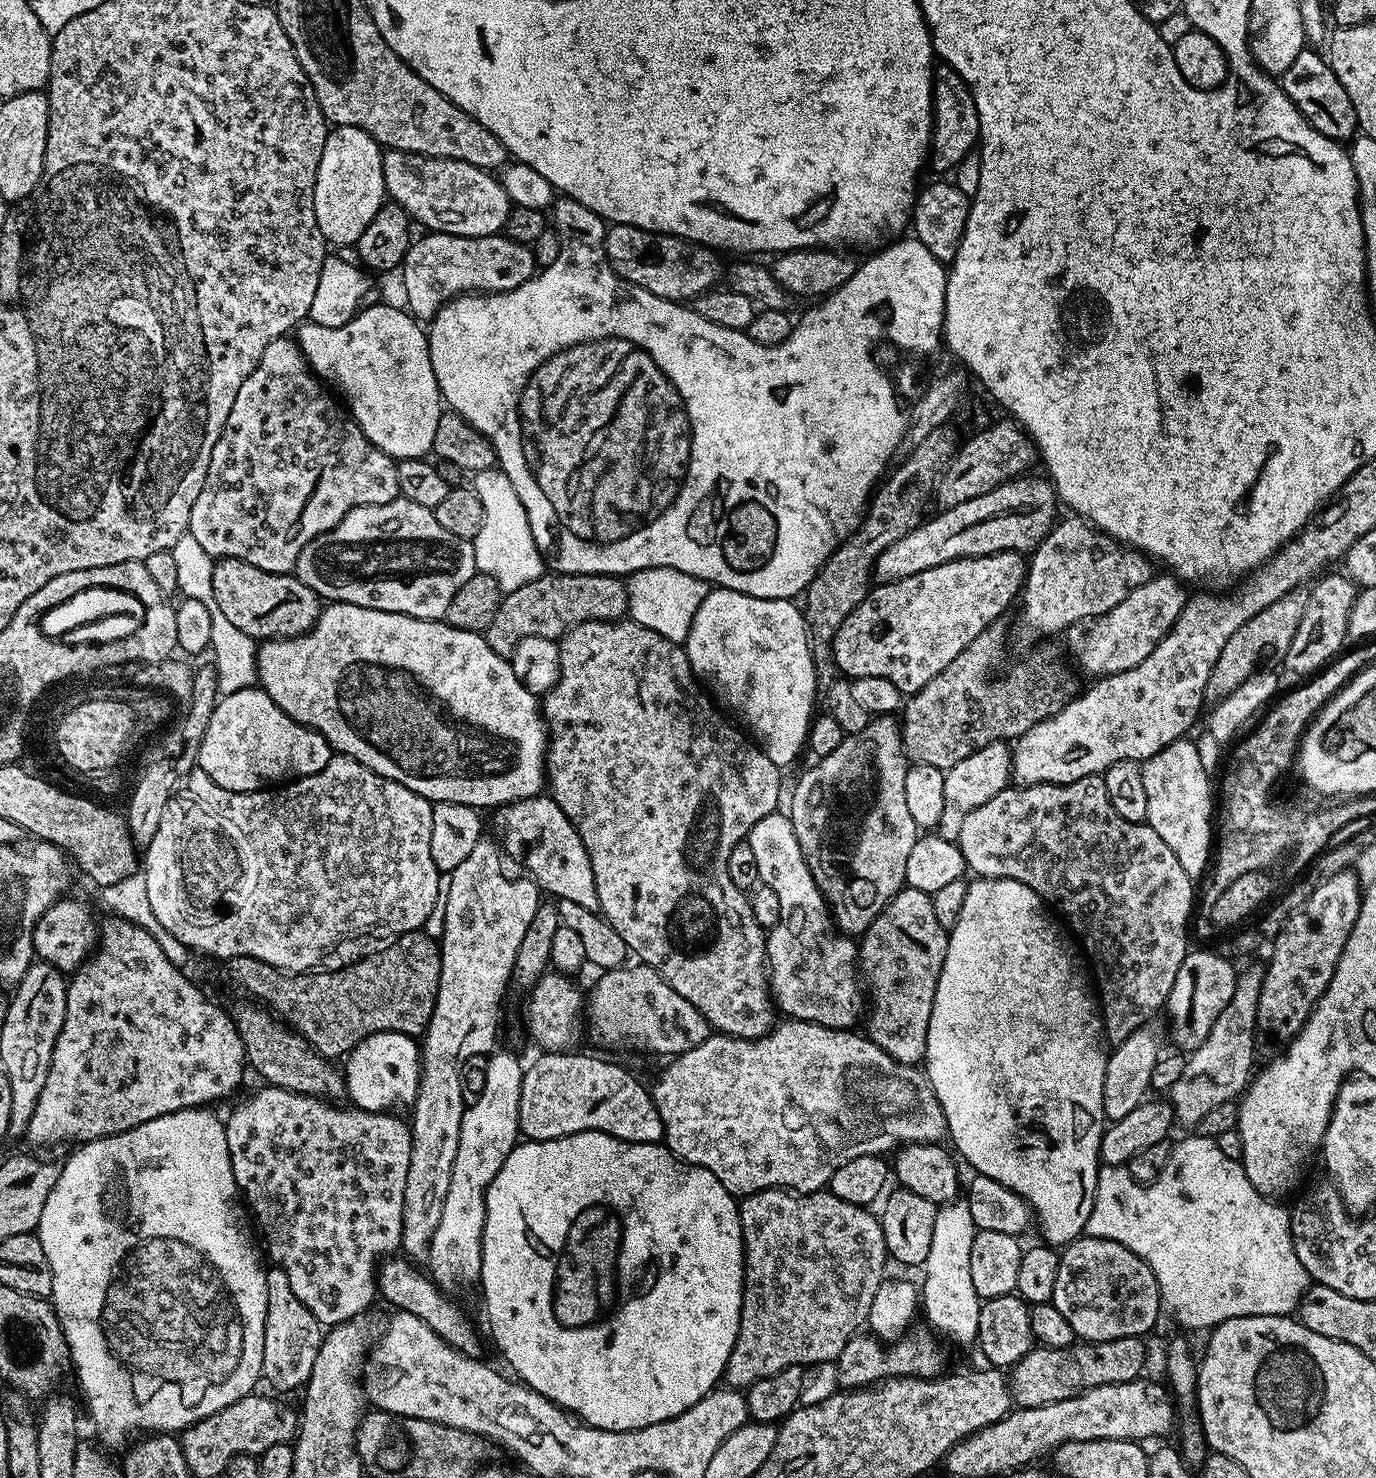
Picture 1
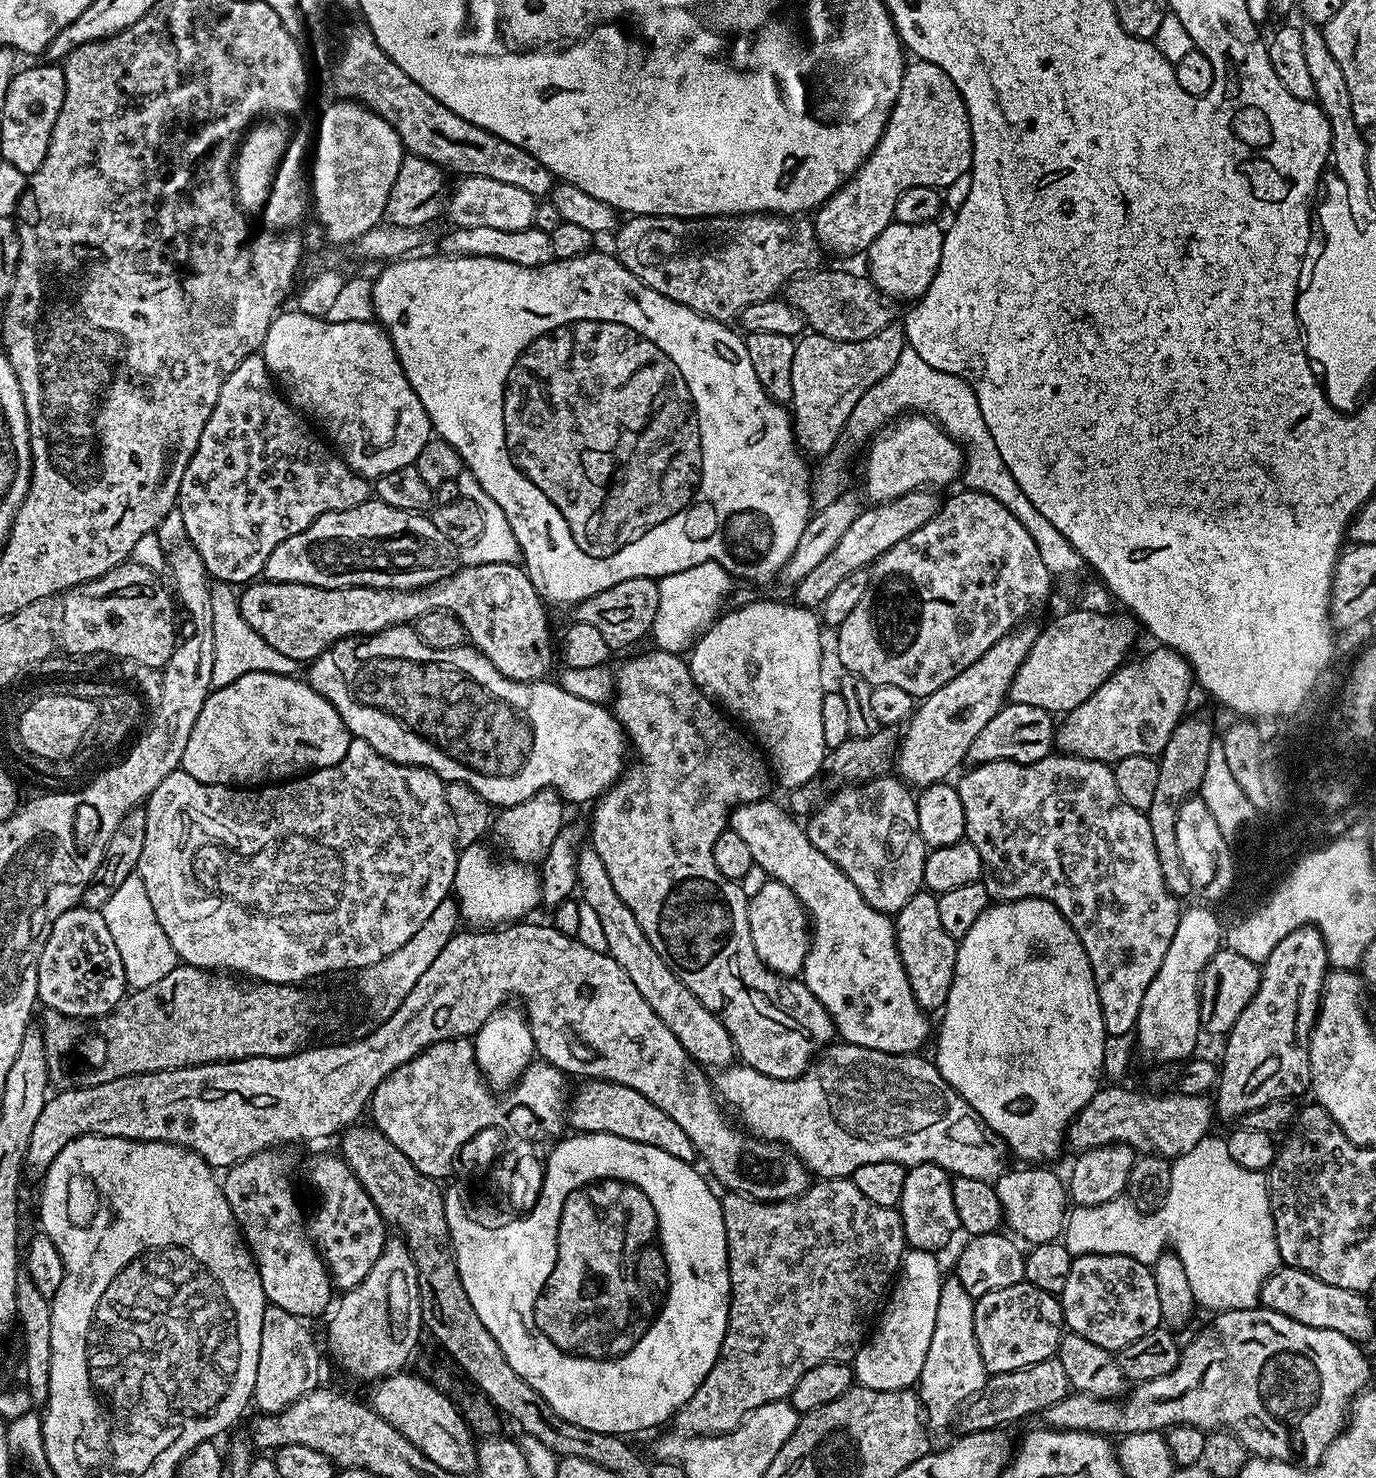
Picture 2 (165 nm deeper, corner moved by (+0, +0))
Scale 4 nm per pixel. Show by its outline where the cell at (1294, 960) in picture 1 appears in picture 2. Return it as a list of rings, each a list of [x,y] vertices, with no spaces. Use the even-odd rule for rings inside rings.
[[[1314,927],[1299,928],[1294,934],[1286,934],[1270,958],[1262,965],[1260,985],[1250,998],[1250,1006],[1238,1014],[1238,1022],[1228,1033],[1224,1044],[1224,1061],[1219,1061],[1220,1078],[1214,1089],[1214,1112],[1217,1117],[1232,1120],[1244,1117],[1250,1110],[1266,1106],[1266,1102],[1292,1100],[1312,1087],[1312,1067],[1308,1043],[1312,1041],[1312,1028],[1320,1012],[1320,998],[1324,994],[1324,979],[1330,971],[1328,951],[1322,934]]]

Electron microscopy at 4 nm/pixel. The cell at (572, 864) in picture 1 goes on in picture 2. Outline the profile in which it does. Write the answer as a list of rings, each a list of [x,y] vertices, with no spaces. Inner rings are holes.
[[[591,846],[581,847],[577,851],[576,887],[582,903],[591,906],[594,914],[598,914],[598,922],[606,933],[608,955],[614,958],[614,962],[618,962],[618,966],[622,966],[622,970],[626,970],[626,978],[630,978],[638,994],[642,994],[642,998],[650,1002],[650,1010],[654,1010],[654,1014],[658,1014],[658,1018],[662,1018],[662,1022],[670,1026],[670,1034],[674,1034],[674,1038],[682,1042],[693,1060],[705,1069],[719,1070],[729,1067],[734,1060],[730,1034],[719,1018],[710,1010],[706,1010],[706,1006],[702,1006],[702,1002],[698,1002],[698,998],[694,998],[694,994],[686,990],[686,986],[682,986],[670,966],[662,962],[658,950],[650,946],[646,934],[642,934],[642,926],[638,926],[638,918],[634,918],[626,902],[618,898],[618,890],[614,890],[614,885],[610,883],[610,874],[606,874],[602,858],[598,858]]]

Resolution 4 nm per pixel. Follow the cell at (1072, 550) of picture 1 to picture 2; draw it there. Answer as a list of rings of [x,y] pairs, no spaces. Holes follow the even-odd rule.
[[[1021,623],[1007,632],[1001,640],[994,642],[994,646],[990,646],[990,650],[986,650],[986,654],[982,654],[982,658],[978,658],[978,662],[966,666],[962,674],[915,705],[912,715],[903,725],[894,757],[895,775],[905,784],[919,790],[947,781],[948,775],[968,760],[974,738],[978,738],[982,726],[986,726],[986,722],[990,722],[990,718],[1004,707],[1014,674],[1018,674],[1022,662],[1026,662],[1026,654],[1030,654],[1034,646],[1038,628],[1028,623]]]

